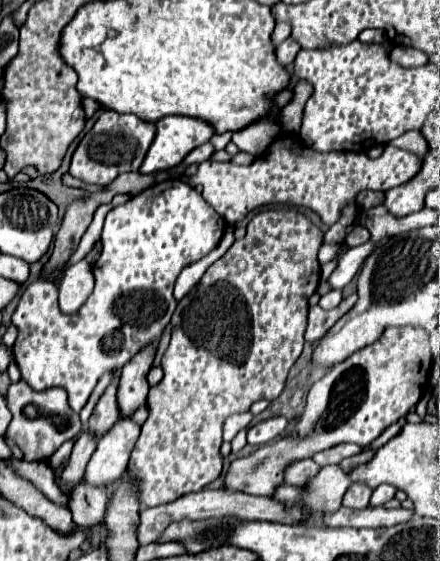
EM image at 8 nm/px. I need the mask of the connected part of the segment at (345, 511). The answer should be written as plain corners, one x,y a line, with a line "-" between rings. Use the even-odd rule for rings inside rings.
339,508
335,514
325,516
325,526
349,526
349,528
379,528
379,526
395,526
401,522
409,522
413,518
413,510
407,508

